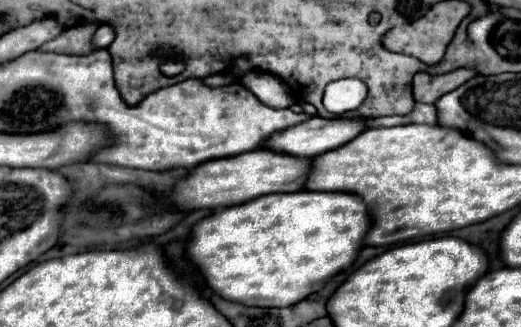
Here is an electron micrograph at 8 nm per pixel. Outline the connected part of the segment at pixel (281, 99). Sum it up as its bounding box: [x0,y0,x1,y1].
[242,72,294,108]

